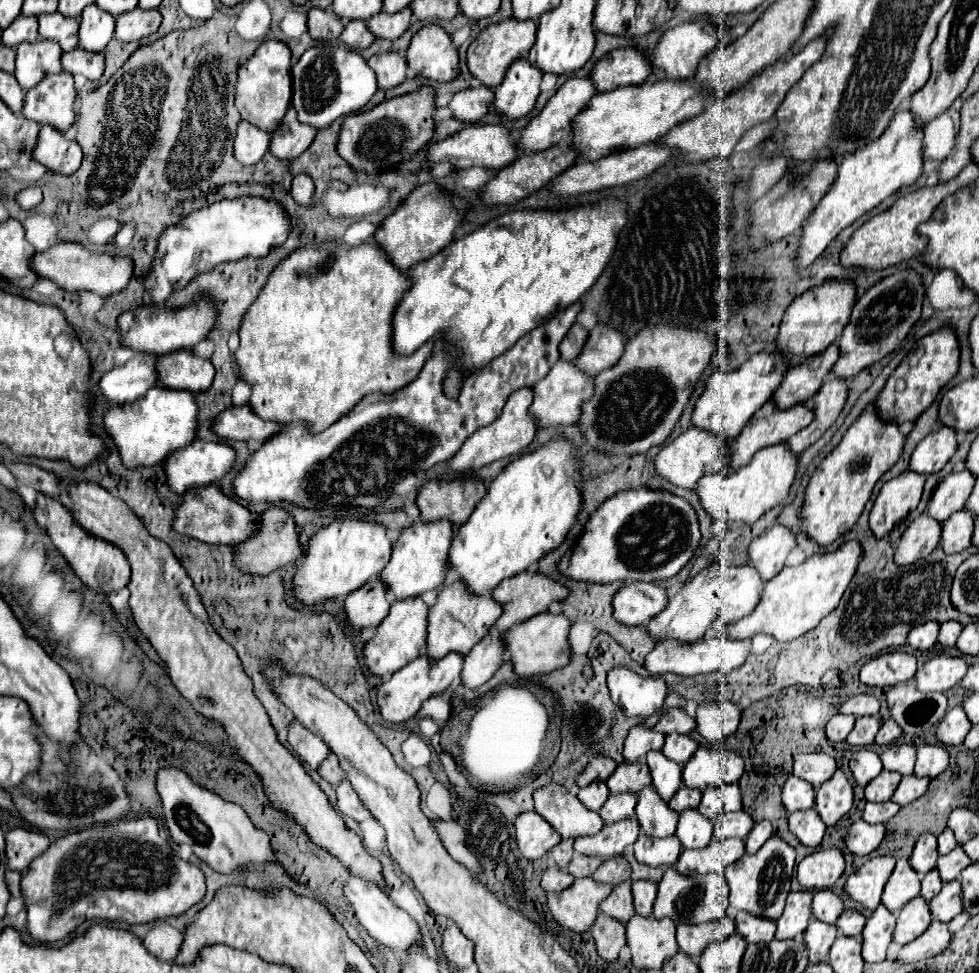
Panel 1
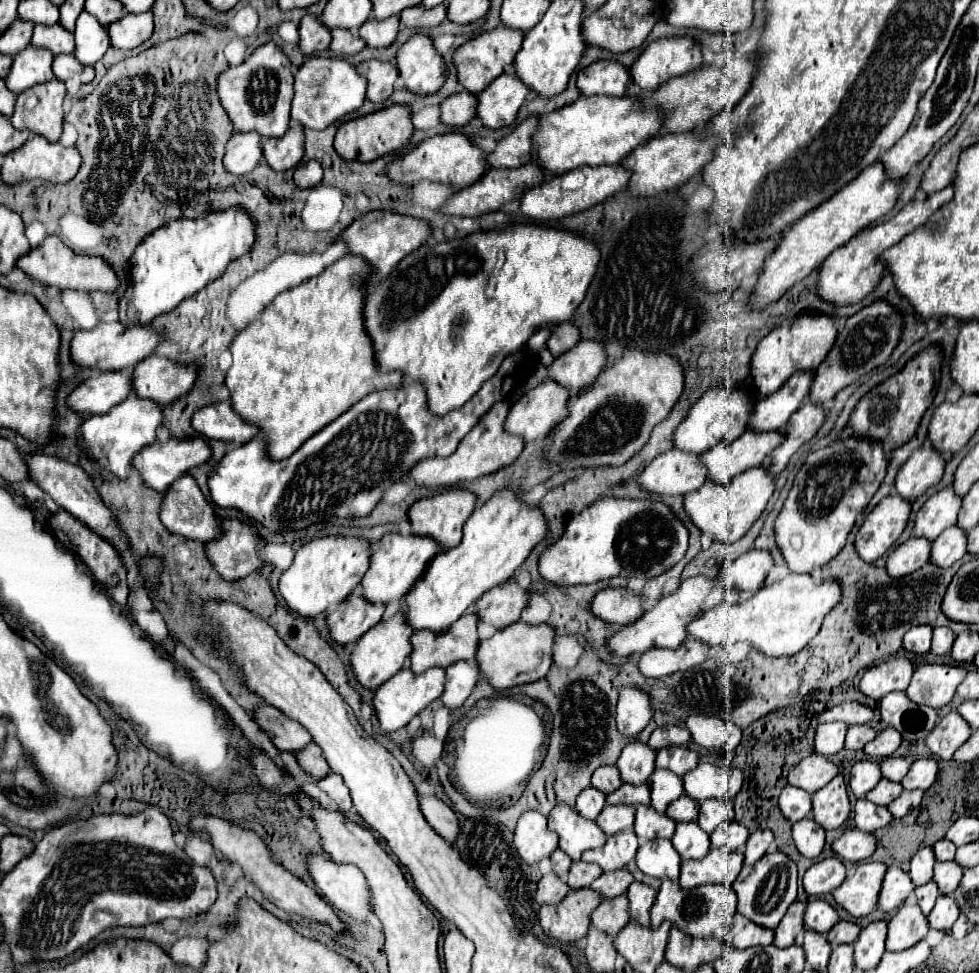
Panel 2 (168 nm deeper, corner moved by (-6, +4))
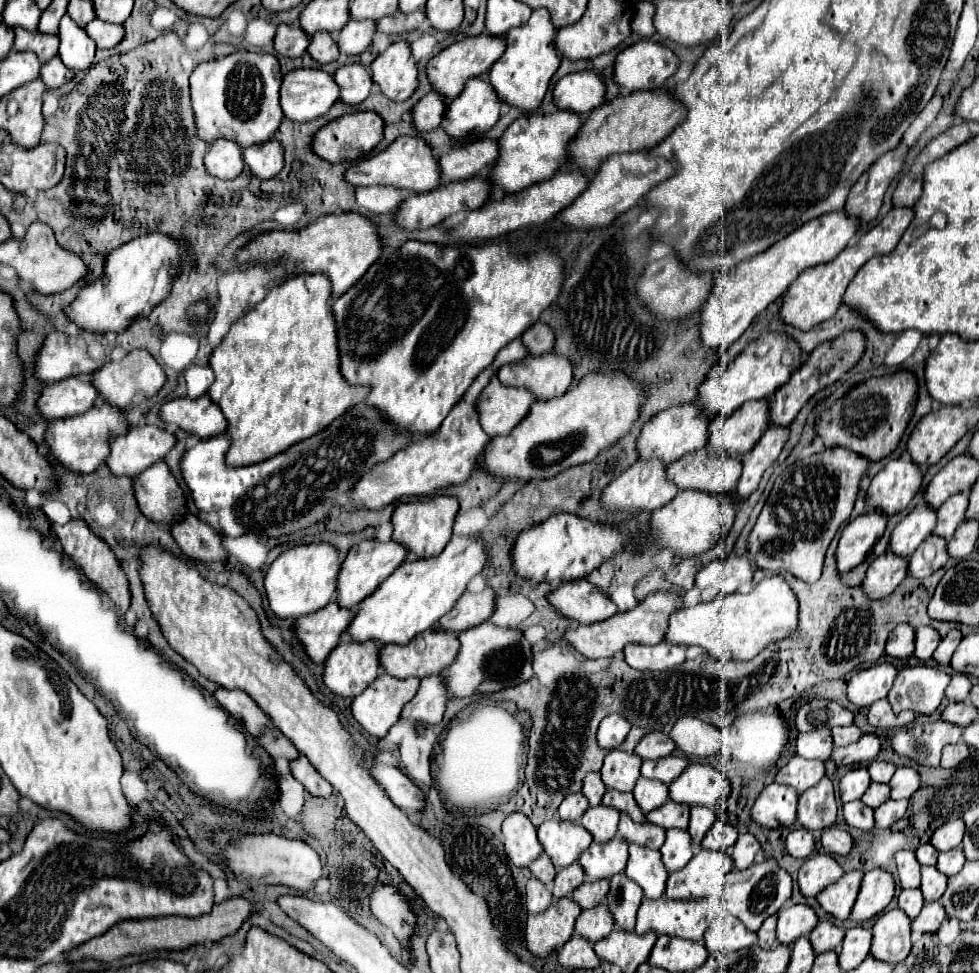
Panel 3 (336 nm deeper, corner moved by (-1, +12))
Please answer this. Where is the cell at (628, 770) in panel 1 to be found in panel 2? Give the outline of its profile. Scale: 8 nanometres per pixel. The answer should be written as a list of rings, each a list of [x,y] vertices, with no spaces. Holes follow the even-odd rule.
[[[623,783],[617,791],[607,795],[607,803],[611,805],[639,805],[639,803],[649,803],[649,785],[637,785],[633,787],[631,783]]]

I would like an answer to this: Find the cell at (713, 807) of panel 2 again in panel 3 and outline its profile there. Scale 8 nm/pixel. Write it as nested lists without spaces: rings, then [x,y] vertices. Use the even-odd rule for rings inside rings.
[[[692,807],[690,809],[690,825],[688,825],[688,833],[692,837],[692,847],[698,849],[702,837],[708,833],[708,829],[712,827],[712,823],[716,821],[714,811],[710,811],[708,807]]]

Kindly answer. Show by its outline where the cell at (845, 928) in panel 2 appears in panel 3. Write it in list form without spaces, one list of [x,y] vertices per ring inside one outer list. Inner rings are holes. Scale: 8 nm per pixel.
[[[822,921],[814,927],[814,931],[810,933],[808,939],[810,939],[816,955],[826,953],[826,951],[836,951],[836,949],[840,949],[840,945],[844,941],[844,929],[836,927],[830,921]]]

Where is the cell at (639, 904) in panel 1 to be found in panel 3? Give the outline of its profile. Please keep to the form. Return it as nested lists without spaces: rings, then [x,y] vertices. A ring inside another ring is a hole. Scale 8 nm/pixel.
[[[618,873],[610,879],[610,891],[604,901],[612,913],[614,927],[632,931],[636,923],[636,911],[642,903],[640,887],[632,883],[624,873]]]

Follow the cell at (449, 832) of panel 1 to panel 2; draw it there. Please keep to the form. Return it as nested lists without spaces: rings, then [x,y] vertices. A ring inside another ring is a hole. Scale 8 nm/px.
[[[421,795],[419,803],[421,803],[421,811],[423,811],[427,823],[445,841],[455,843],[457,835],[459,835],[459,821],[457,821],[455,811],[449,805],[445,805],[441,799],[437,799],[437,797],[425,797],[425,795]]]

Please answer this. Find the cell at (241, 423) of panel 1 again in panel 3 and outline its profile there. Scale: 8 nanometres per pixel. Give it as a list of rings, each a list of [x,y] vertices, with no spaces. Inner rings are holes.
[[[200,395],[196,399],[172,399],[160,407],[160,419],[164,423],[174,423],[182,431],[200,439],[226,433],[226,419],[222,411],[208,399],[208,395]]]

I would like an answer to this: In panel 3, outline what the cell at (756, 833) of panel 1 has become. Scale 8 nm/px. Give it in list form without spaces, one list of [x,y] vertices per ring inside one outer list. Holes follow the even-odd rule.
[[[750,833],[740,835],[736,845],[734,845],[734,853],[732,853],[734,867],[736,869],[748,869],[754,863],[758,851],[760,851],[760,843]]]

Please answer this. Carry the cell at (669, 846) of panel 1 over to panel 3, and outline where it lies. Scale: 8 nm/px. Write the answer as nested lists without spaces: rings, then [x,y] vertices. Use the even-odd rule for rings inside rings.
[[[632,843],[630,859],[624,873],[628,879],[642,887],[646,899],[660,899],[664,895],[668,873],[660,859],[660,851]]]

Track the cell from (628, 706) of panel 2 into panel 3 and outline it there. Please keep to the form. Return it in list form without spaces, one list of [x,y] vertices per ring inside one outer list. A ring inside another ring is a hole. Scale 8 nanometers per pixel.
[[[606,715],[598,727],[596,733],[596,743],[602,749],[616,749],[628,735],[630,723],[622,715]]]

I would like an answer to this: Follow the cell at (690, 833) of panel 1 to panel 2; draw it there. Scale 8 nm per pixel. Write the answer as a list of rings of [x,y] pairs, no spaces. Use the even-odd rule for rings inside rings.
[[[677,823],[673,835],[673,847],[679,851],[681,859],[701,859],[709,853],[709,835],[693,823]]]

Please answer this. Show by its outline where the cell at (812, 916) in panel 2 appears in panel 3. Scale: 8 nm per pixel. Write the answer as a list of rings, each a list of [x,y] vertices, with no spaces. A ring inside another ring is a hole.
[[[792,905],[792,907],[782,909],[778,913],[776,939],[782,945],[790,945],[790,941],[796,941],[798,937],[810,935],[810,931],[816,927],[816,923],[818,923],[818,917],[812,907]]]

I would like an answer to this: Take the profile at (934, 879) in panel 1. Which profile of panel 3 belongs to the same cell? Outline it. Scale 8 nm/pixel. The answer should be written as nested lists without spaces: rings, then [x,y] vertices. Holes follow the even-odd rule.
[[[906,889],[898,895],[898,907],[910,917],[910,919],[916,919],[920,909],[924,907],[924,901],[922,901],[922,893],[920,889]]]

